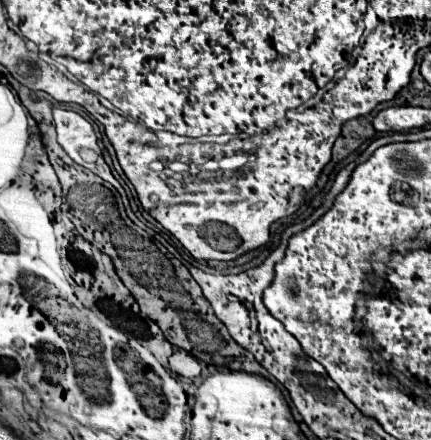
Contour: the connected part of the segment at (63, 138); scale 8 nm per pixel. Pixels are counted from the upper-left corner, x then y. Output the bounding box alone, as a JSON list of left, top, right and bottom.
[54,106,122,194]

